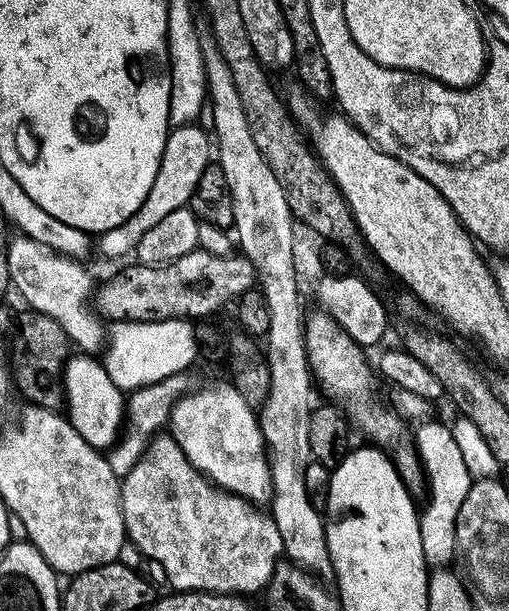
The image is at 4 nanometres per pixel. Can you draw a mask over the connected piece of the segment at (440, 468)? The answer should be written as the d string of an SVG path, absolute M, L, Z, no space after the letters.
M426 419L416 426L411 440L417 447L417 454L425 472L427 496L424 498L425 509L420 510L421 538L423 539L423 555L430 566L446 566L455 555L455 519L459 515L459 507L463 507L463 499L467 499L467 491L475 478L463 463L462 452L448 424Z

